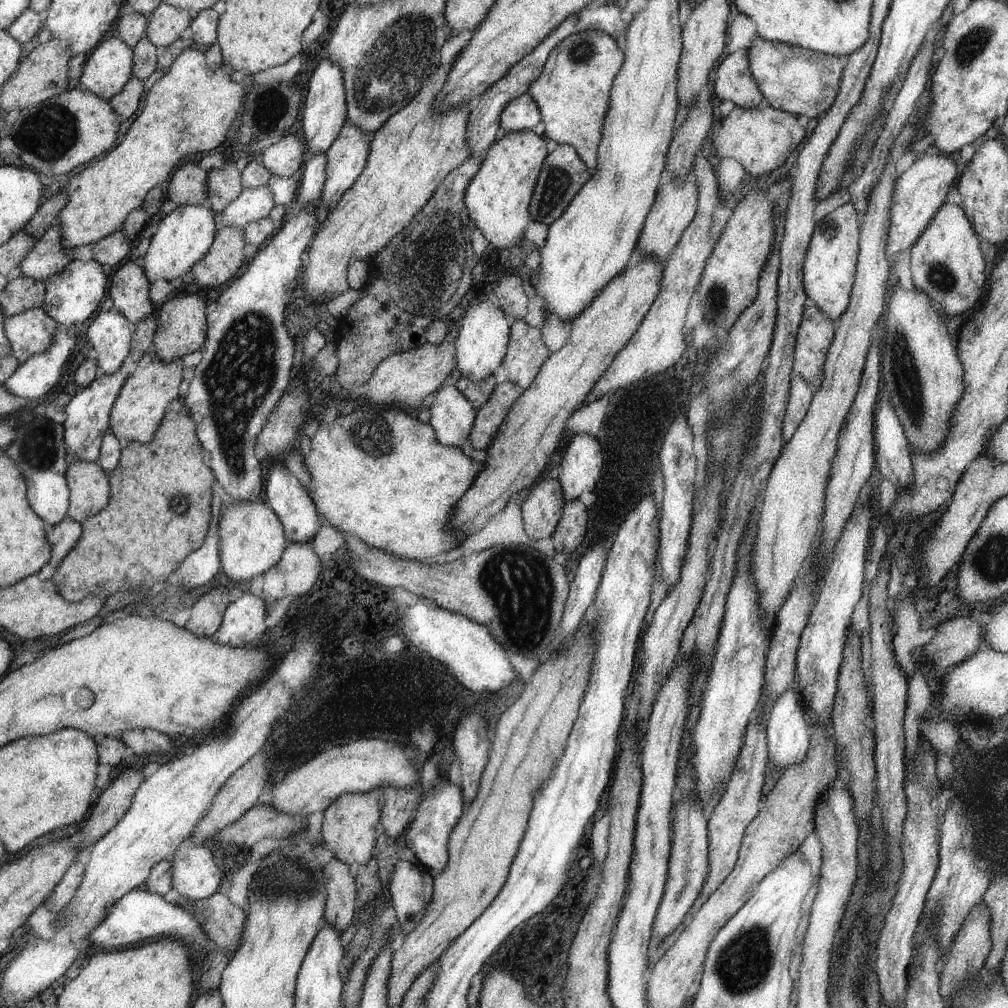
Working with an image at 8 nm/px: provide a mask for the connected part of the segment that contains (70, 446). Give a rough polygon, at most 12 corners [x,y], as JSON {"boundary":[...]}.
{"boundary":[[131,367],[94,379],[68,402],[63,443],[96,463]]}

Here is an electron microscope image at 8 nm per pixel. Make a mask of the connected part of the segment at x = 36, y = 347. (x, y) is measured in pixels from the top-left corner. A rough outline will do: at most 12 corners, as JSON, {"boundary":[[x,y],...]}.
{"boundary":[[42,307],[7,317],[23,363],[50,346],[56,323]]}

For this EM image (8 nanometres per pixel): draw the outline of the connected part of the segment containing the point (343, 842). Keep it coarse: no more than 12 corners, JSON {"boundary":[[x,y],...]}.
{"boundary":[[380,790],[344,793],[322,840],[349,865],[372,860]]}

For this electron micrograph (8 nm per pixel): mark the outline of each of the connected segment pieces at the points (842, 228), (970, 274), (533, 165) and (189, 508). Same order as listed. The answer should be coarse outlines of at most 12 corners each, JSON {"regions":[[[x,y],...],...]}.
{"regions":[[[851,202],[815,223],[807,297],[832,320],[850,306],[862,235]],[[947,200],[910,250],[913,284],[946,315],[984,294],[986,260]],[[546,140],[496,141],[466,192],[484,238],[510,249],[530,224]],[[193,418],[124,443],[111,503],[50,578],[60,596],[164,582],[207,540]]]}

